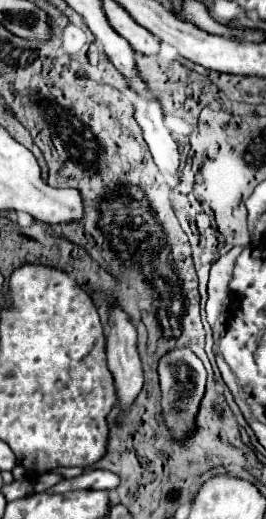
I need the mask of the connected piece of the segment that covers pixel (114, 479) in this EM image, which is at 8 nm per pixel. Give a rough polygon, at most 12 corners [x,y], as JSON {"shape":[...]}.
{"shape":[[93,469],[49,487],[65,493],[73,489],[111,489],[119,485],[115,473]]}

